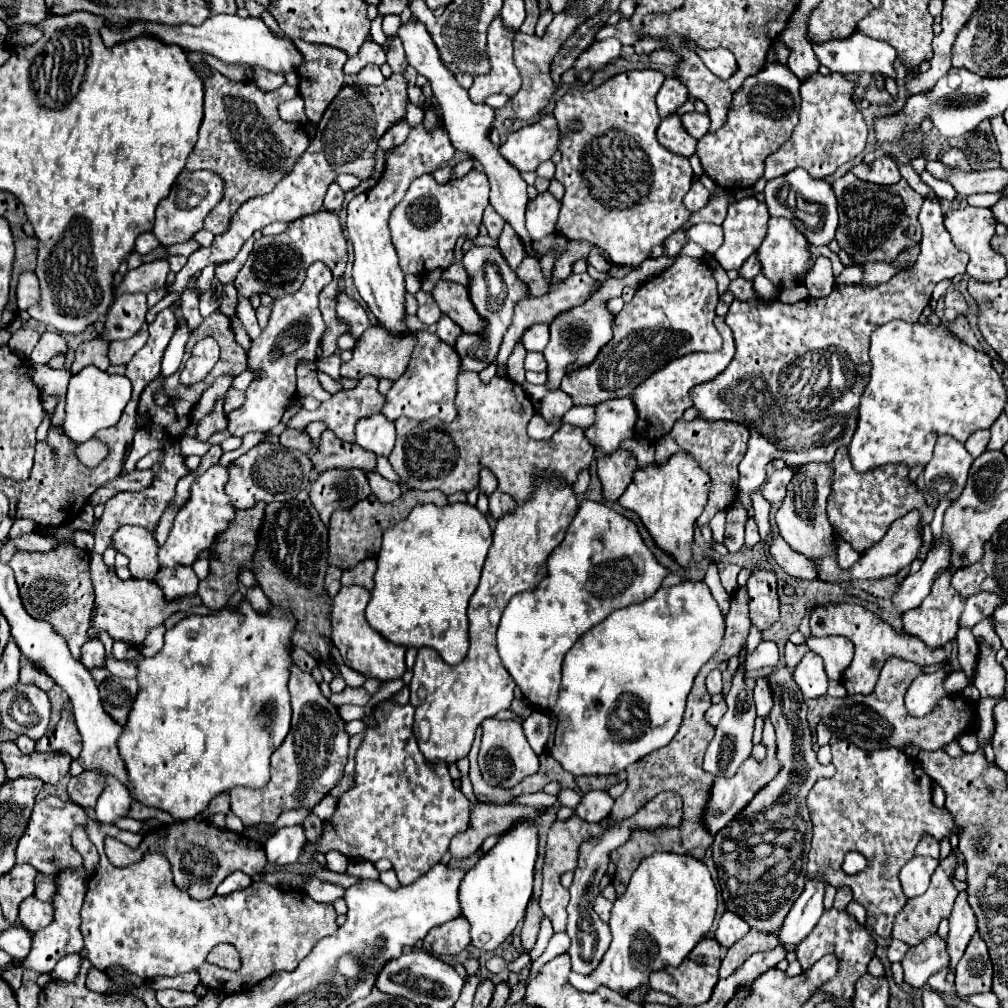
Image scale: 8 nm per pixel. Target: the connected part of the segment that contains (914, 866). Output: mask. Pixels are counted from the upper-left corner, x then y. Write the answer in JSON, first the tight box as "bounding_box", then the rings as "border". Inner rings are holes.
{"bounding_box":[898,856,938,898],"border":[[[914,856],[910,862],[906,862],[902,866],[902,870],[898,872],[898,880],[900,880],[900,886],[904,890],[904,896],[916,898],[916,896],[924,894],[936,866],[938,866],[938,860],[920,858],[920,856]]]}

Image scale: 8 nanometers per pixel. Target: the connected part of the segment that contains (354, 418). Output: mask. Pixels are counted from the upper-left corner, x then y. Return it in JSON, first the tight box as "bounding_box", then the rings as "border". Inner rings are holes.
{"bounding_box":[266,376,384,442],"border":[[[366,376],[366,378],[362,378],[362,380],[358,382],[358,386],[356,386],[354,390],[342,390],[342,392],[334,394],[330,400],[322,402],[320,408],[314,410],[314,412],[308,412],[308,410],[296,412],[296,414],[288,420],[288,424],[279,423],[269,432],[266,432],[266,434],[270,434],[270,436],[280,436],[287,428],[300,430],[300,428],[306,428],[306,426],[308,426],[310,422],[314,422],[314,420],[322,420],[322,422],[328,424],[328,428],[330,428],[340,440],[344,440],[344,442],[354,442],[354,440],[356,440],[356,434],[354,434],[356,422],[362,420],[362,418],[368,418],[368,416],[372,416],[372,414],[378,414],[378,412],[382,410],[382,406],[384,406],[384,396],[378,392],[378,380],[372,378],[372,376]]]}

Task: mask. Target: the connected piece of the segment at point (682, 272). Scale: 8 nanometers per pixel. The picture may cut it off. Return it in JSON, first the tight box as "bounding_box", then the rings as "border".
{"bounding_box":[560,254,722,406],"border":[[[680,254],[672,266],[636,288],[632,302],[624,304],[614,320],[612,340],[590,366],[564,376],[560,390],[566,392],[576,406],[596,406],[610,398],[630,396],[638,384],[674,358],[692,352],[720,350],[722,338],[712,322],[716,304],[718,292],[710,266],[704,260]]]}

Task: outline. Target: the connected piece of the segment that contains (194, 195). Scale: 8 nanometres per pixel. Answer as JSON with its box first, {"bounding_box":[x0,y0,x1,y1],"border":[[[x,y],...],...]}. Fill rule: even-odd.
{"bounding_box":[152,170,224,246],"border":[[[184,170],[176,178],[176,182],[170,190],[170,196],[164,198],[156,208],[156,224],[154,224],[154,230],[152,230],[154,236],[164,246],[170,246],[170,244],[176,244],[176,242],[188,242],[194,236],[194,232],[202,230],[204,218],[222,200],[222,196],[224,196],[222,176],[216,176],[210,170],[196,170],[196,172]]]}

